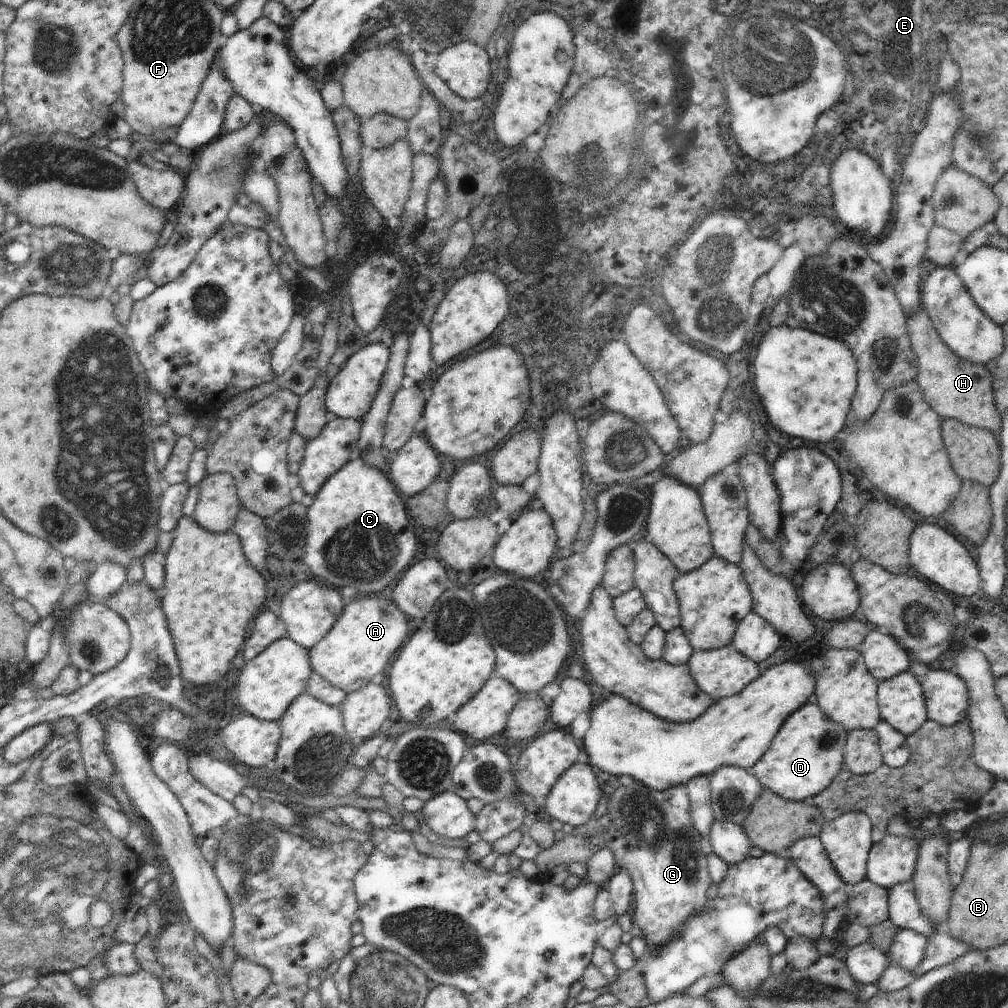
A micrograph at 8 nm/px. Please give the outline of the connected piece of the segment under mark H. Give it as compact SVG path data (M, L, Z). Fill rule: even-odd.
M920 308L907 316L906 328L911 347L917 356L917 373L914 380L922 389L925 401L942 419L956 419L964 424L992 431L997 437L1002 415L995 405L994 378L984 365L977 365L959 358L942 342L929 314Z

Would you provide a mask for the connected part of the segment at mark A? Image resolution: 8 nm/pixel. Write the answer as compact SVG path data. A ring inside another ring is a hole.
M372 595L362 598L359 596L347 601L345 609L330 632L309 649L309 661L314 672L348 694L366 686L376 674L384 673L384 668L388 666L394 652L399 651L406 642L406 636L408 636L406 614L395 602L382 600L382 596Z

